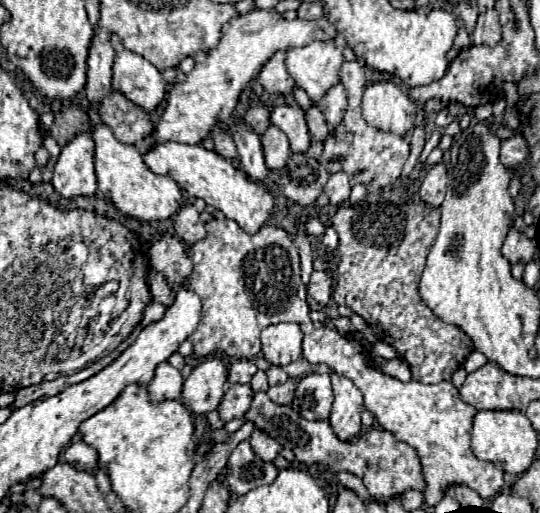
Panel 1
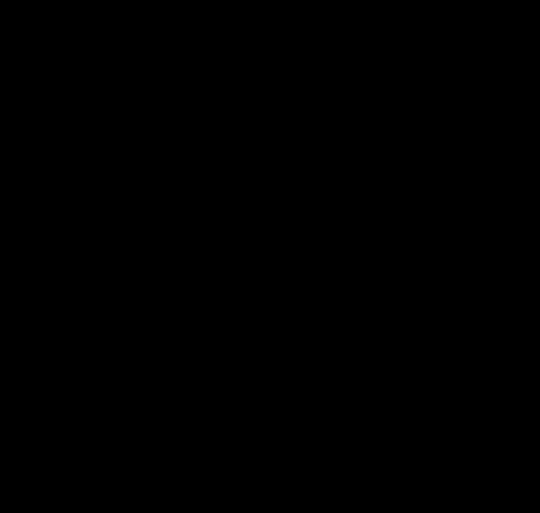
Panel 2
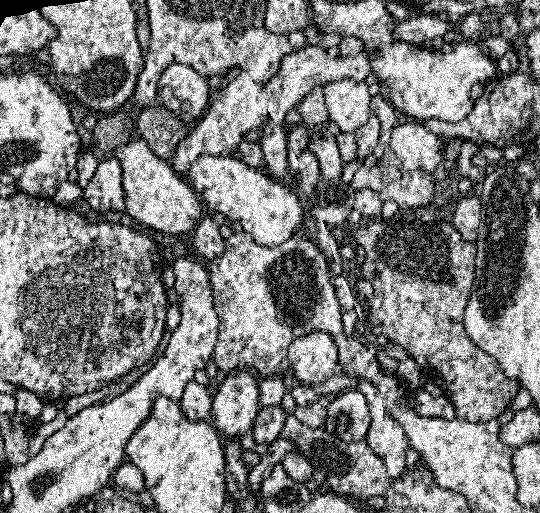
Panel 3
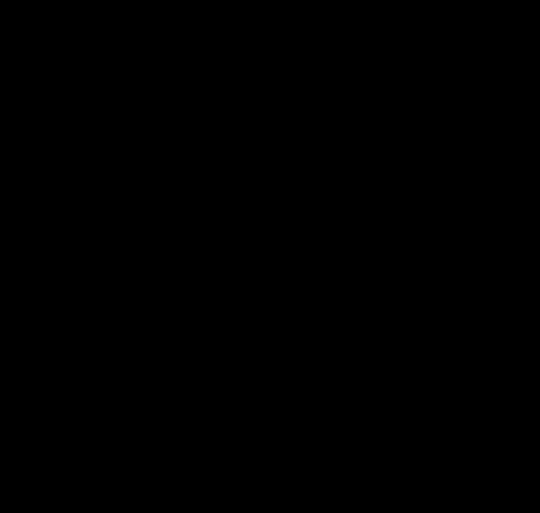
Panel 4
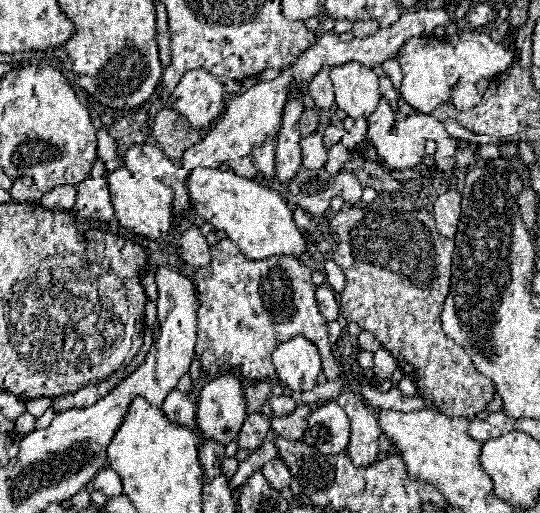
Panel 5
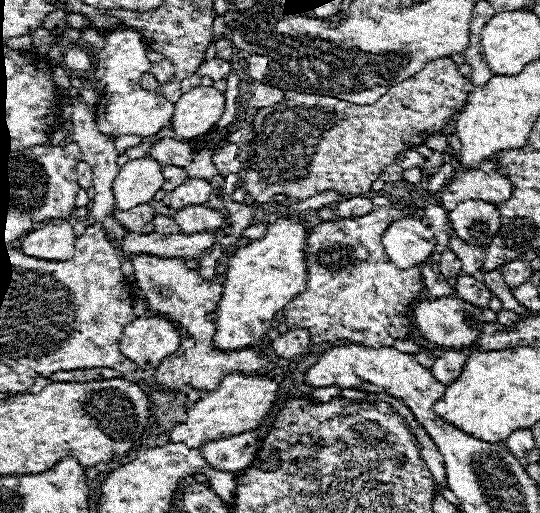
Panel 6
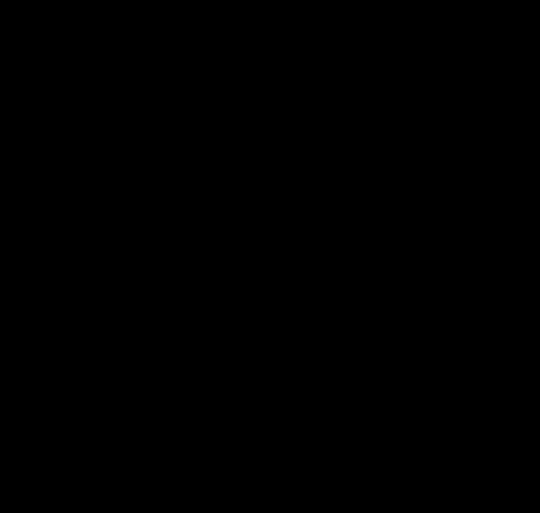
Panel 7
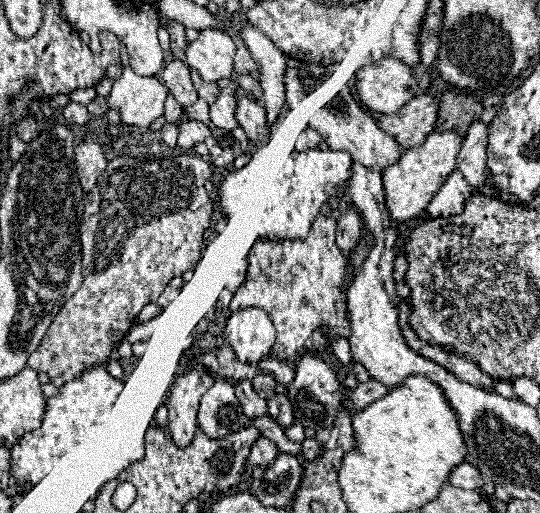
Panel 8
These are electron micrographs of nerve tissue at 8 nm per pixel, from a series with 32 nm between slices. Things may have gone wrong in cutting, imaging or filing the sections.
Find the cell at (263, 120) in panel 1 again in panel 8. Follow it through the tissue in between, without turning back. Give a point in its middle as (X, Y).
(250, 86)

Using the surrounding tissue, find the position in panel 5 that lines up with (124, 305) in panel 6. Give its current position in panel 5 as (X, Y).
(236, 72)

